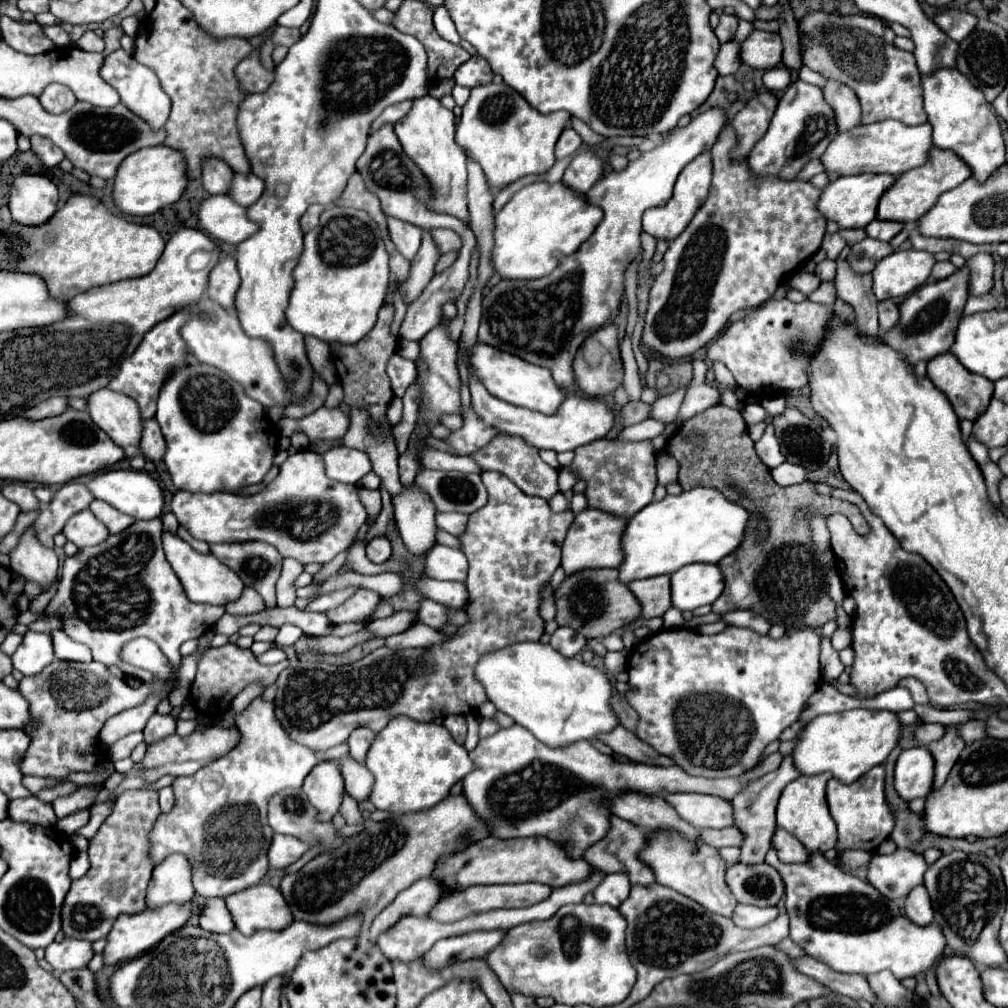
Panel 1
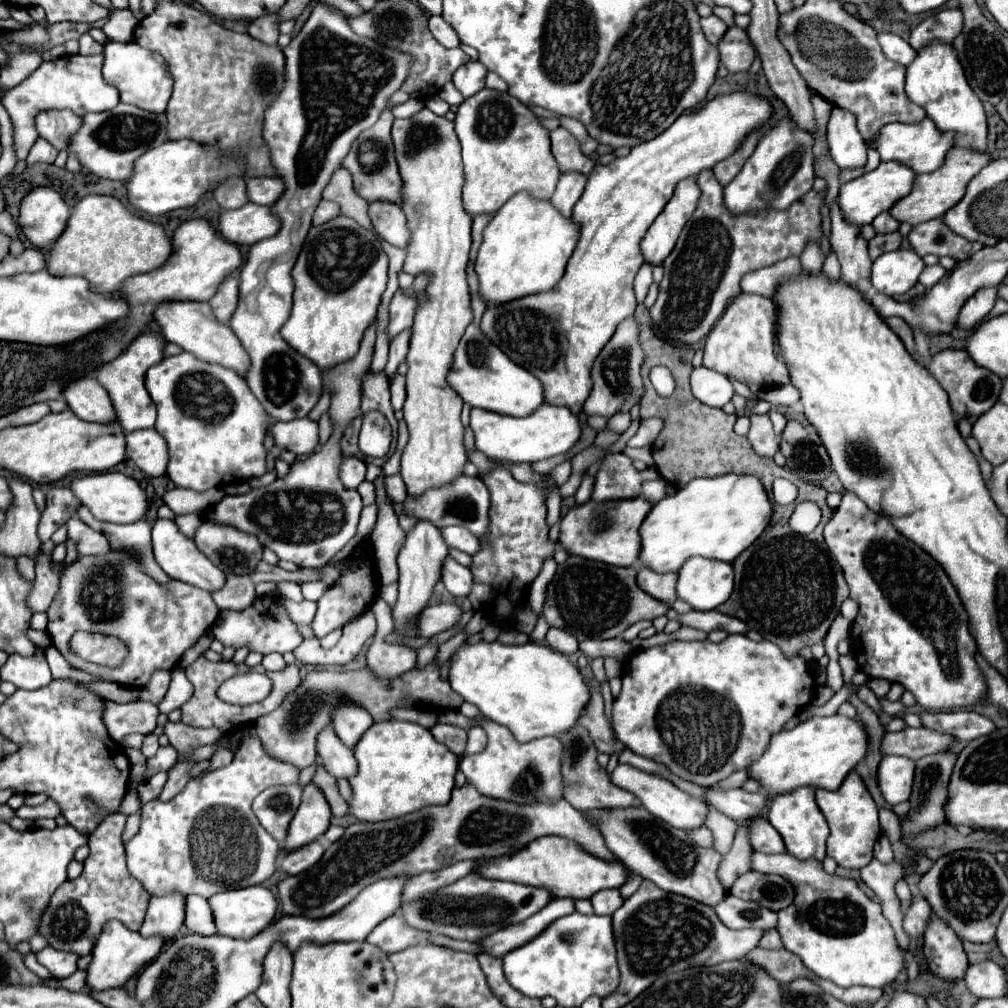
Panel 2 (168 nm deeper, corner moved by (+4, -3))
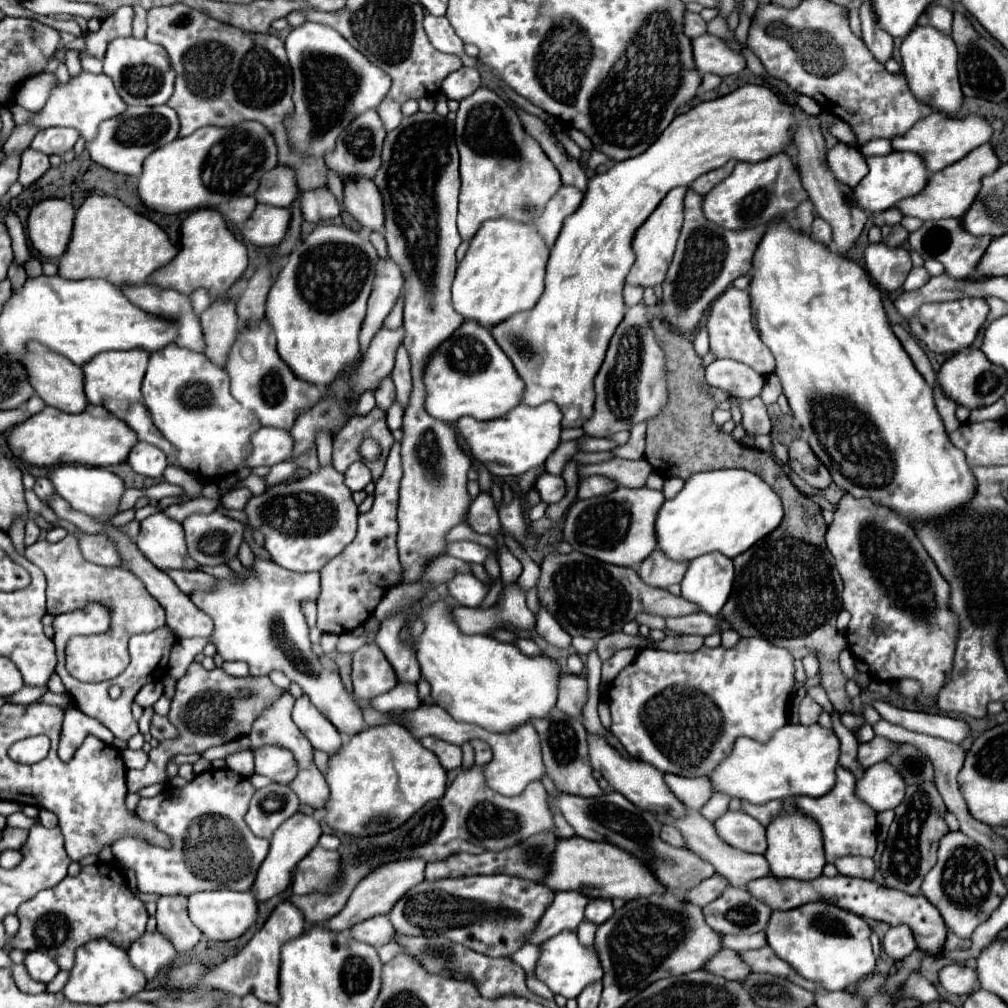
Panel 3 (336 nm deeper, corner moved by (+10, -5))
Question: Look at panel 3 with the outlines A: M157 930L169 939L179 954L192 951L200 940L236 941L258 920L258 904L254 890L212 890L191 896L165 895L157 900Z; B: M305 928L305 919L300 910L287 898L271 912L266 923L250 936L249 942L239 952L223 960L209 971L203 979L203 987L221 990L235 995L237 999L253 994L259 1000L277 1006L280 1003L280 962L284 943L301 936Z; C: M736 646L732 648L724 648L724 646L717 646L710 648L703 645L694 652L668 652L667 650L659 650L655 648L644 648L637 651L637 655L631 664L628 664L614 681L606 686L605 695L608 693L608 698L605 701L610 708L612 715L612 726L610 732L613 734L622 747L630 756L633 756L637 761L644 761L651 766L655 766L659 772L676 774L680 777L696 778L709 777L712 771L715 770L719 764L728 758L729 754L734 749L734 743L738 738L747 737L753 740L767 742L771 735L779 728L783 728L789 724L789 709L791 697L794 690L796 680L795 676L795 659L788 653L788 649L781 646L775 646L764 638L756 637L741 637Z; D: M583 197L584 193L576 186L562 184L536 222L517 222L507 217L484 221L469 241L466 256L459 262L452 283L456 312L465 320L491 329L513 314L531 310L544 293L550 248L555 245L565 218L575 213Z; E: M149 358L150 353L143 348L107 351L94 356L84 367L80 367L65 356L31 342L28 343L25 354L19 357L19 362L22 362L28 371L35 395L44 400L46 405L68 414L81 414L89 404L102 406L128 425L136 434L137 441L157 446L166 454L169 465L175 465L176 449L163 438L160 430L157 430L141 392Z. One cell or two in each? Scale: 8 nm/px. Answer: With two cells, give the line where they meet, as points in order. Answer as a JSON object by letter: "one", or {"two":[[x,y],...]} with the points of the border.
{"A":{"two":[[188,897],[187,912],[189,918],[201,931],[204,938]]},"B":"one","C":"one","D":{"two":[[534,223],[536,230],[550,247]]},"E":{"two":[[84,367],[84,393],[89,403]]}}

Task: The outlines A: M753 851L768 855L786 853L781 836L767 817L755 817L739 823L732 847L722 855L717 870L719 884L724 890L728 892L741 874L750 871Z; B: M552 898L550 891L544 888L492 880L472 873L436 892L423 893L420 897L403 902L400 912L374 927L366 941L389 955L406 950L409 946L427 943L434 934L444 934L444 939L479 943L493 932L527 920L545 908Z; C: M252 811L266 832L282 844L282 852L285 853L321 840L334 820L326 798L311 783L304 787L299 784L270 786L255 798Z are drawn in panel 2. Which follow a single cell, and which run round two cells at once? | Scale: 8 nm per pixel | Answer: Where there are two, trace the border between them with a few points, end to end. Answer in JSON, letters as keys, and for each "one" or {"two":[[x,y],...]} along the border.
{"A":{"two":[[745,822],[746,838],[753,850]]},"B":{"two":[[400,912],[399,914],[410,926],[427,932],[430,936]]},"C":{"two":[[303,787],[299,805],[287,826],[282,843]]}}

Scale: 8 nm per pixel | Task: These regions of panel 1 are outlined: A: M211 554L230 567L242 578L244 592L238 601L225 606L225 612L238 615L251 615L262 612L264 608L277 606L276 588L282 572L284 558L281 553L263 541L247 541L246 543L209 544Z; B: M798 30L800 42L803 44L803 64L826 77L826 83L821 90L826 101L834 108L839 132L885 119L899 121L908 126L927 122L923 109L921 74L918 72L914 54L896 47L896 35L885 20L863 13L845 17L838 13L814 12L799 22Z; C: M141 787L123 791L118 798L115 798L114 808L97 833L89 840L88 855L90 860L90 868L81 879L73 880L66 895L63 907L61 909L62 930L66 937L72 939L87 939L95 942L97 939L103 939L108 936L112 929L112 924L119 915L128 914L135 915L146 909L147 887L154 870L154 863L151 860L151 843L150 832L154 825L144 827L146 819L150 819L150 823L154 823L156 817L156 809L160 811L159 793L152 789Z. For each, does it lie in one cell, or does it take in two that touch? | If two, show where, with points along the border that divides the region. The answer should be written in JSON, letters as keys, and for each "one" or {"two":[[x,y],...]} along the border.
{"A":{"two":[[245,588],[248,587],[254,590],[267,607]]},"B":{"two":[[826,77],[836,78],[853,90],[860,109],[861,124]]},"C":"one"}

